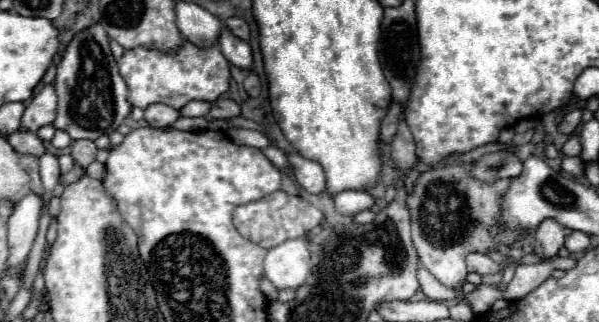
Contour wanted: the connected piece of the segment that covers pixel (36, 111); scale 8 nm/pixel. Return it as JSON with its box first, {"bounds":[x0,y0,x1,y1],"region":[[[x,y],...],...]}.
{"bounds":[21,85,57,133],"region":[[[45,85],[41,89],[41,93],[37,93],[25,107],[21,125],[35,133],[39,127],[49,125],[55,119],[55,111],[57,111],[57,95],[53,85]]]}

